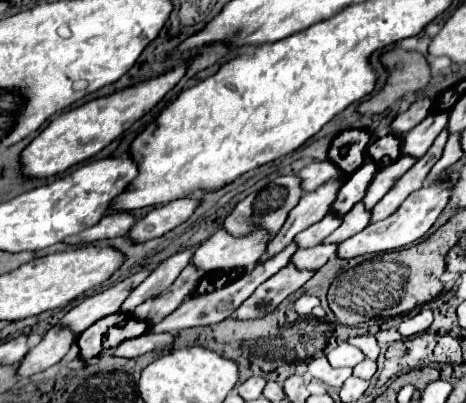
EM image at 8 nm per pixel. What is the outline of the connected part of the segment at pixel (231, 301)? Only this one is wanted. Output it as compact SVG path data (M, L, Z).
M290 244L286 250L282 250L282 252L276 254L274 258L266 260L264 264L252 268L250 272L246 272L244 276L240 276L236 282L224 286L222 290L214 290L214 292L210 292L210 294L192 296L192 298L184 300L184 302L178 306L176 312L168 314L168 318L162 318L158 324L152 324L152 326L148 328L148 332L172 332L172 330L182 330L182 328L192 328L192 326L208 326L208 324L216 324L216 322L232 316L234 310L236 310L264 280L268 280L268 278L270 278L272 274L276 274L280 268L288 266L288 262L290 262L290 258L292 258L294 252L296 252L296 244Z

